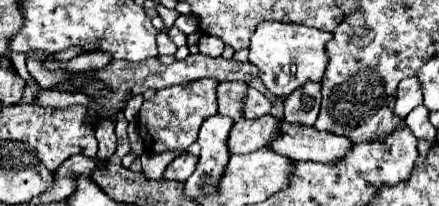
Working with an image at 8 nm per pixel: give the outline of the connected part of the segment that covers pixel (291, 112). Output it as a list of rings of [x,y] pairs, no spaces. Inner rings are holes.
[[[305,83],[285,97],[285,121],[299,125],[313,125],[321,105],[321,83]]]

